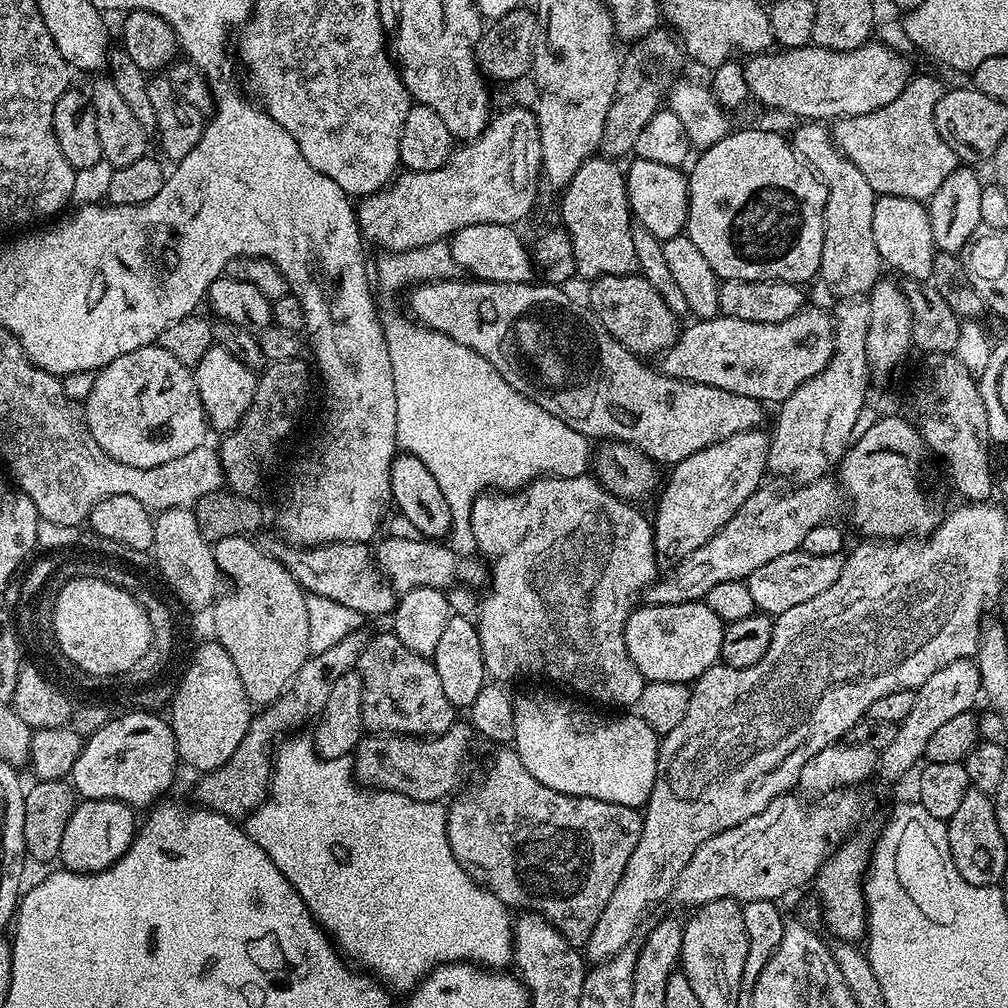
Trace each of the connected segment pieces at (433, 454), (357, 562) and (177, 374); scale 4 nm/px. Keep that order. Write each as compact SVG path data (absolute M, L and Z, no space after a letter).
M386 311L382 316L384 337L390 350L390 366L394 370L394 398L398 402L396 442L407 455L418 458L418 462L422 462L422 466L426 466L426 470L430 470L430 474L434 474L434 482L438 482L438 488L442 490L442 494L448 498L454 498L454 502L473 504L476 497L486 491L519 491L525 484L531 484L533 480L545 474L583 476L589 471L590 448L588 452L588 445L590 445L590 440L588 437L574 431L566 422L560 421L554 414L550 414L550 410L542 410L542 406L538 406L537 402L526 398L518 390L514 390L514 386L510 386L510 382L506 382L503 374L486 358L482 358L482 354L475 352L473 348L467 348L454 342L454 338L437 332L434 328L426 328L422 324L417 324L415 319L405 316L400 312L387 313Z
M279 542L270 548L270 555L298 581L305 593L330 598L335 604L350 606L361 617L384 616L395 609L398 599L387 580L384 579L368 544L318 544L315 546L293 546Z
M147 344L144 348L130 350L130 354L114 358L114 362L99 369L95 377L90 394L82 401L84 421L94 442L98 442L110 458L126 462L126 466L149 468L162 466L162 462L182 458L182 454L190 454L190 450L205 447L207 440L204 439L210 433L210 425L198 394L196 378L193 369L182 366L174 354L156 344Z

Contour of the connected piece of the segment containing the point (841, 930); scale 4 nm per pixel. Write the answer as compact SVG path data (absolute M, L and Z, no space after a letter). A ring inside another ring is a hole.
M849 838L833 851L820 867L814 881L820 908L824 911L824 924L840 942L860 942L868 930L868 903L864 901L864 882L870 863L870 844Z

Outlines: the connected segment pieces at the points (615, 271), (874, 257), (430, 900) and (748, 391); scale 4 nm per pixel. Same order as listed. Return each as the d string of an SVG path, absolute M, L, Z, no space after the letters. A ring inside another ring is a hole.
M593 155L592 159L578 166L578 174L562 189L564 196L560 200L560 220L572 243L572 253L576 263L576 276L585 276L588 282L597 276L630 276L637 271L638 254L634 254L634 238L632 226L634 217L628 206L628 182L623 167L619 168L617 161L605 158L603 155Z
M804 122L801 123L801 128L796 133L791 133L790 143L793 148L796 149L796 155L812 169L813 172L819 176L820 181L826 186L828 193L826 194L826 210L824 211L824 237L822 238L822 262L820 263L820 270L818 273L819 279L824 279L824 284L830 291L836 295L836 298L860 298L865 294L872 291L872 287L875 286L882 278L882 261L878 254L878 246L874 246L874 206L876 205L877 194L875 190L870 186L870 182L866 182L866 174L862 174L862 170L858 170L858 166L854 166L854 162L850 162L850 158L846 158L841 152L839 152L832 142L832 133L823 123L820 122Z
M285 739L274 752L270 791L264 797L264 801L246 817L242 827L250 839L258 842L262 850L266 850L274 866L278 866L278 870L286 874L290 886L298 890L302 902L312 911L316 923L328 933L337 949L349 961L350 959L357 960L362 967L369 968L369 970L364 970L371 973L381 985L387 986L393 993L407 994L413 991L433 968L441 964L471 962L477 966L487 966L492 970L504 970L513 963L513 917L506 905L489 888L473 880L471 874L454 858L448 841L448 814L443 803L418 802L414 798L406 798L397 792L382 792L374 788L366 788L363 784L356 783L354 764L349 757L324 760L310 744L291 744L288 739Z
M805 306L801 308L798 314L794 314L794 318L786 318L786 322L774 322L773 324L763 324L762 322L742 322L738 318L730 318L729 316L721 316L719 314L710 317L709 320L691 321L692 325L685 327L680 335L676 337L676 341L665 350L659 357L660 363L658 368L661 372L676 379L682 379L686 382L702 383L705 386L714 386L719 390L728 390L733 394L745 395L747 398L754 398L761 402L769 402L768 400L776 400L782 402L786 398L790 398L790 394L794 394L794 390L798 390L798 386L802 386L802 382L806 382L810 378L814 378L823 368L828 365L834 350L834 330L832 329L832 317L827 311L823 312L820 308L811 308Z

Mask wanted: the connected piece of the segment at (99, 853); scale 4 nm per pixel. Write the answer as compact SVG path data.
M81 799L76 809L70 814L70 822L66 822L66 831L62 833L62 846L58 857L59 863L69 872L101 872L114 862L118 862L126 854L138 831L137 813L132 805L123 804L121 800L86 800Z

